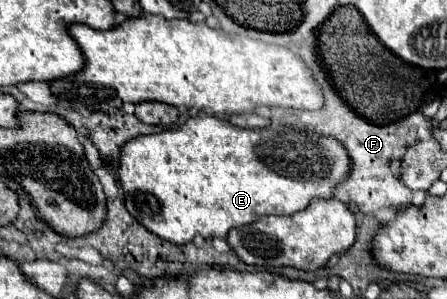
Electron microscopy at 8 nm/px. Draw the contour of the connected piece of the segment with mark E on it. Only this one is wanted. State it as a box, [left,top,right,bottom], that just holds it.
[118,112,352,244]

